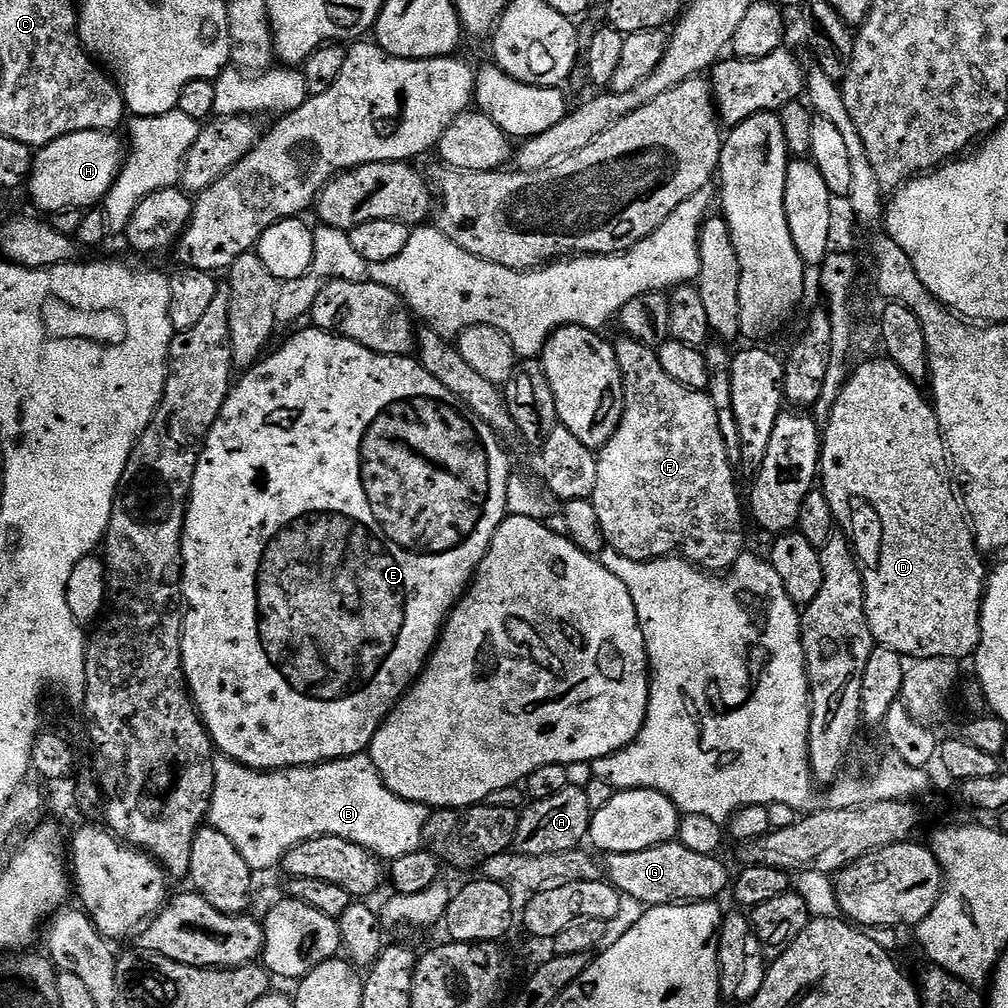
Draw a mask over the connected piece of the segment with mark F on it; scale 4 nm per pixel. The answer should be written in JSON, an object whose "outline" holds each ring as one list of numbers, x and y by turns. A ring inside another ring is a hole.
{"outline":[[627,338,615,341,614,347,624,379,624,413,610,442,599,449,598,483,591,499,602,525,604,543,626,558,654,560,679,554,706,572,723,574,745,551,746,504,740,501,740,492,736,489,738,472,728,457,714,402,707,391,695,392,674,382,674,378,662,370,657,349]]}

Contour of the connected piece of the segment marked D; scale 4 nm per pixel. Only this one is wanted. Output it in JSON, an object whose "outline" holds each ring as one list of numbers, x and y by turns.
{"outline":[[879,359,857,363,830,406,828,425,822,428,818,484,830,502,830,510,834,510,839,531,851,540,860,561,864,609,873,641,903,658,960,662,980,645,985,557,976,546,972,525,954,487,935,407,925,393,920,393,921,385,906,378,893,360]]}

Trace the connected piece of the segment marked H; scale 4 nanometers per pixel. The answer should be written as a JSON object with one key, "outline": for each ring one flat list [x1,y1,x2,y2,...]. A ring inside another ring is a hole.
{"outline":[[75,132,66,134,36,152,32,177,28,179,26,192,44,211,44,214,78,208,92,210,107,196,110,186,118,178,126,159,126,144,111,132]]}

